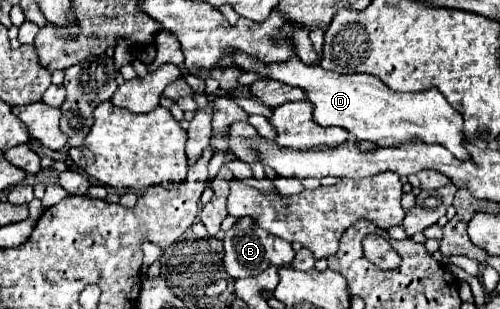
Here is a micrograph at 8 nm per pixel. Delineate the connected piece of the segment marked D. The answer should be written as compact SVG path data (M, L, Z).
M240 50L226 54L218 66L234 66L242 72L254 72L270 80L278 80L290 86L298 86L306 92L306 100L314 106L312 118L318 126L340 126L356 136L358 142L368 140L378 146L396 146L418 136L426 144L442 144L456 158L468 158L462 134L462 116L448 106L446 98L436 90L426 92L394 92L380 78L368 74L338 74L324 72L322 66L308 66L296 54L284 62L264 64Z

